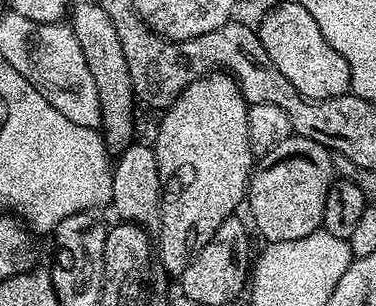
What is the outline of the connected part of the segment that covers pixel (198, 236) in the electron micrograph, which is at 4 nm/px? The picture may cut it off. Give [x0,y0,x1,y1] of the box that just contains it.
[154,70,254,278]

